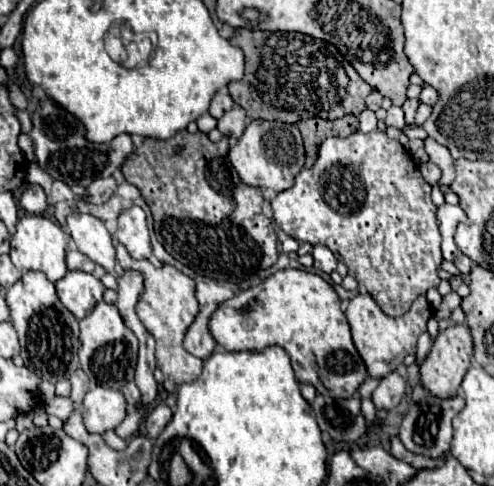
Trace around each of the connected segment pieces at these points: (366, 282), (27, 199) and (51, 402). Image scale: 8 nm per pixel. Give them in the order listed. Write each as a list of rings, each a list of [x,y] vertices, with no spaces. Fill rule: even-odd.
[[[373,130],[369,134],[363,134],[363,132],[355,132],[347,138],[327,138],[321,148],[319,148],[319,158],[315,162],[313,168],[309,170],[301,170],[295,178],[295,184],[293,188],[285,190],[285,192],[279,192],[277,198],[271,202],[271,208],[273,208],[273,214],[275,214],[275,220],[279,224],[279,228],[289,234],[291,238],[295,238],[297,242],[307,242],[307,244],[323,244],[327,246],[341,262],[347,264],[349,268],[349,274],[361,284],[367,288],[367,292],[377,300],[377,304],[381,306],[381,310],[387,314],[387,316],[403,316],[409,306],[413,304],[413,300],[421,294],[425,294],[429,288],[435,288],[439,286],[439,276],[437,276],[437,268],[443,260],[441,256],[441,234],[439,234],[439,228],[437,228],[437,218],[435,218],[435,212],[437,212],[437,206],[431,202],[431,186],[423,180],[421,172],[419,172],[419,166],[415,166],[415,162],[407,156],[405,148],[397,142],[397,140],[391,140],[385,132],[379,132],[379,130]]]
[[[29,184],[27,190],[23,192],[19,204],[23,206],[23,210],[27,214],[43,214],[47,210],[47,196],[45,196],[45,192],[43,192],[41,186]]]
[[[53,396],[45,402],[45,410],[47,410],[47,414],[53,414],[53,416],[59,416],[61,420],[65,420],[65,418],[69,418],[69,414],[73,410],[73,402],[69,398]]]

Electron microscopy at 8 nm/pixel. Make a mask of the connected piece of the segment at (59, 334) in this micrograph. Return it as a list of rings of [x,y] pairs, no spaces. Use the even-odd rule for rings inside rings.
[[[25,272],[5,294],[11,310],[11,324],[19,334],[21,358],[41,380],[59,382],[79,368],[79,322],[57,298],[55,286],[41,272]]]

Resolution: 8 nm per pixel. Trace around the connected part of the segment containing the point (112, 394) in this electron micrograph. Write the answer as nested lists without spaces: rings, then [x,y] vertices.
[[[97,386],[85,394],[83,422],[89,432],[103,434],[117,428],[125,418],[125,398],[121,392]]]

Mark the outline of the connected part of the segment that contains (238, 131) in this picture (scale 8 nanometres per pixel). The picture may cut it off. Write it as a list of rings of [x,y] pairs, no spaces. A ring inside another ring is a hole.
[[[233,106],[233,110],[225,112],[225,116],[217,122],[219,132],[225,136],[233,136],[233,138],[241,138],[245,126],[247,126],[247,116],[241,106]]]

